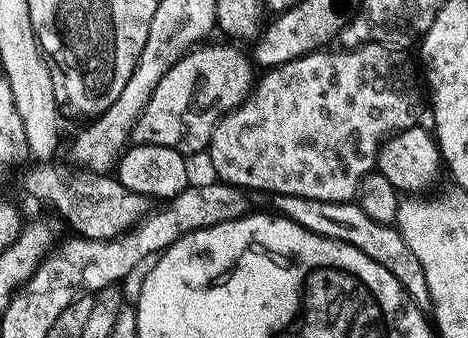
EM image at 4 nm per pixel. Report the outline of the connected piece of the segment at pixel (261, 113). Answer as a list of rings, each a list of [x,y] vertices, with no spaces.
[[[368,43],[353,49],[321,49],[311,52],[309,55],[300,56],[299,59],[290,60],[279,67],[269,68],[266,75],[253,84],[252,90],[246,96],[246,100],[238,106],[235,111],[230,111],[216,125],[216,129],[210,138],[208,156],[210,163],[214,166],[214,171],[219,180],[229,183],[231,187],[250,191],[270,191],[271,196],[291,195],[292,197],[312,197],[321,203],[349,203],[359,198],[362,185],[366,181],[367,175],[375,170],[378,153],[383,144],[387,142],[395,133],[406,131],[409,127],[415,126],[418,119],[418,95],[410,91],[406,84],[406,75],[398,71],[394,64],[391,48],[382,47],[379,43]]]

